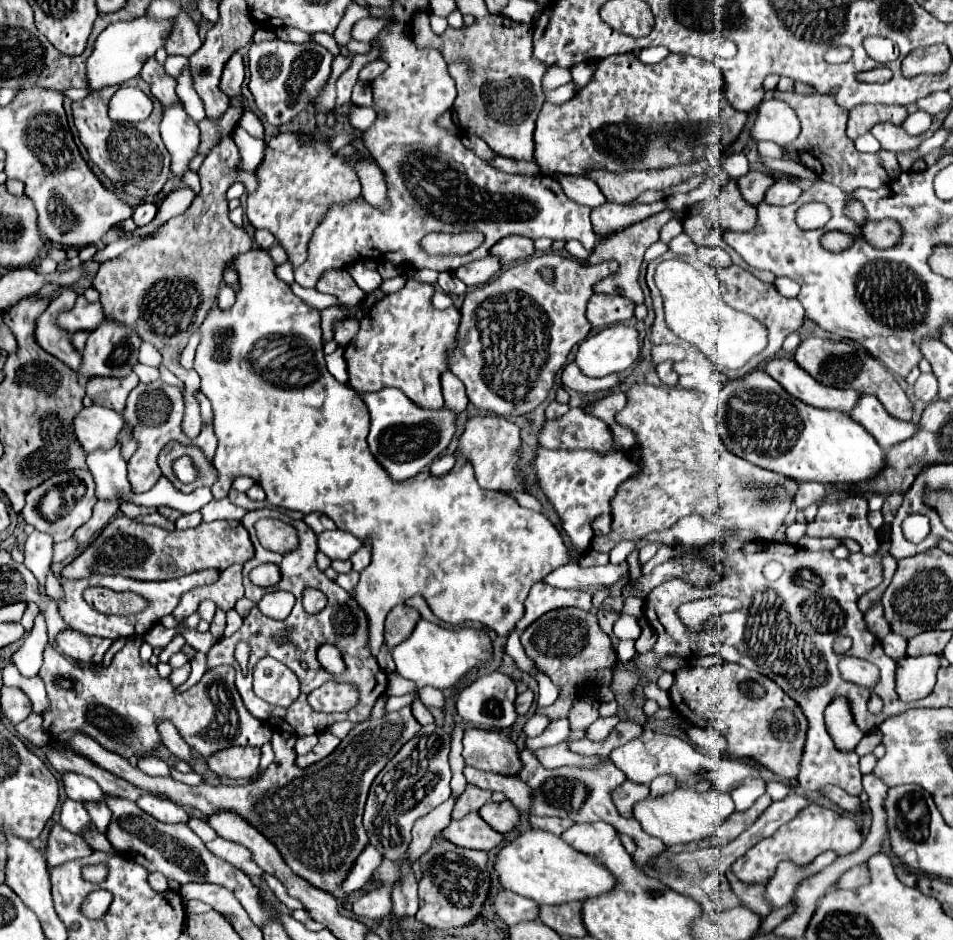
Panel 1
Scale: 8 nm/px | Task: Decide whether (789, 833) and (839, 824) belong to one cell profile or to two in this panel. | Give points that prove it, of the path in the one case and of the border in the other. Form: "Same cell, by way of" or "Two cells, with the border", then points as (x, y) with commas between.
Same cell, by way of (836, 831)

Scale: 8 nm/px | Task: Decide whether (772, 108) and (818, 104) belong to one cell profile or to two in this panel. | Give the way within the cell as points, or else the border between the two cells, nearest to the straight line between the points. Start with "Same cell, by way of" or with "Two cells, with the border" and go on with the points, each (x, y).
Two cells, with the border (774, 98), (786, 101), (795, 110), (800, 121), (800, 135), (795, 141), (783, 145)

